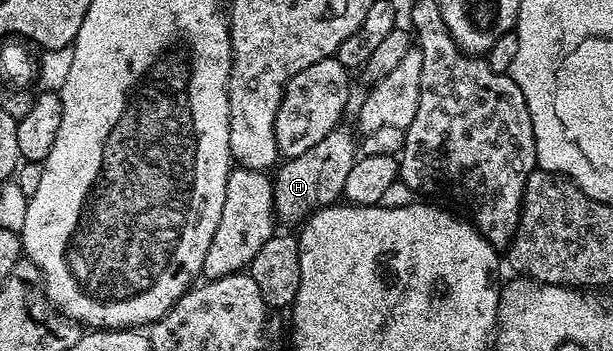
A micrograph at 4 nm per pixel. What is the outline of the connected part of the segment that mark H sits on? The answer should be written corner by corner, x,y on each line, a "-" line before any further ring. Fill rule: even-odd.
345,124
335,126
331,134
324,136
324,140
316,144
316,148
308,148
308,152
300,152
300,156
285,159
273,171
272,210
281,221
283,218
286,222
301,223
315,210
339,201
344,180
348,178
348,172
352,170
360,154
355,131
351,130

